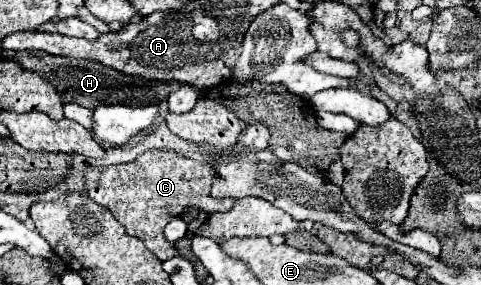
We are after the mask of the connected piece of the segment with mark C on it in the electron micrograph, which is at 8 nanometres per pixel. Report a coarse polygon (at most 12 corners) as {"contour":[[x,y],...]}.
{"contour":[[153,149],[85,169],[85,193],[161,261],[163,227],[185,209],[213,215],[215,169]]}

